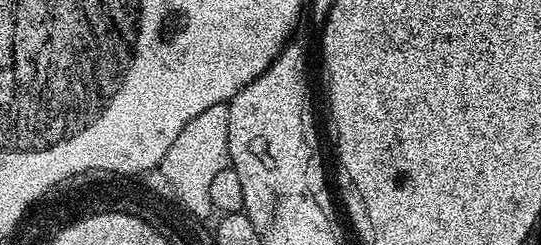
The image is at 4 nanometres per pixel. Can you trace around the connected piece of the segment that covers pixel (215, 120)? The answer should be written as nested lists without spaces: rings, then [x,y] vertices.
[[[227,104],[209,106],[177,134],[173,146],[165,150],[163,160],[164,172],[162,178],[170,178],[175,189],[182,197],[186,209],[193,210],[198,218],[212,215],[213,209],[209,202],[209,186],[213,178],[221,174],[221,170],[229,167],[231,155],[229,154],[229,122],[227,121]]]

